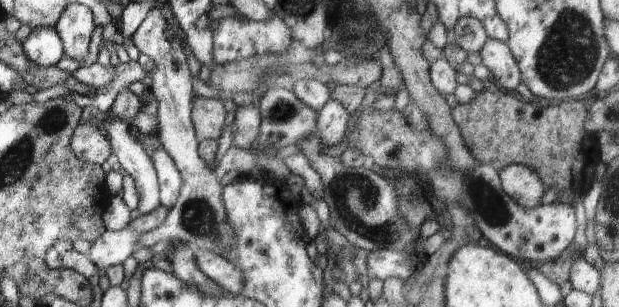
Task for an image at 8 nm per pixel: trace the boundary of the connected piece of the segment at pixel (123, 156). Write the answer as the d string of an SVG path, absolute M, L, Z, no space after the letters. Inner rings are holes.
M118 117L104 119L99 128L110 141L114 160L120 162L121 171L133 178L139 196L137 209L140 214L145 215L161 205L159 182L151 156L129 130L130 124Z

